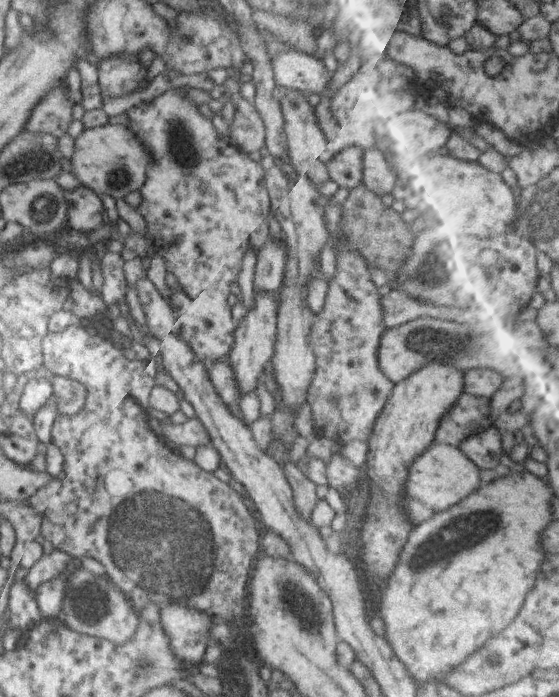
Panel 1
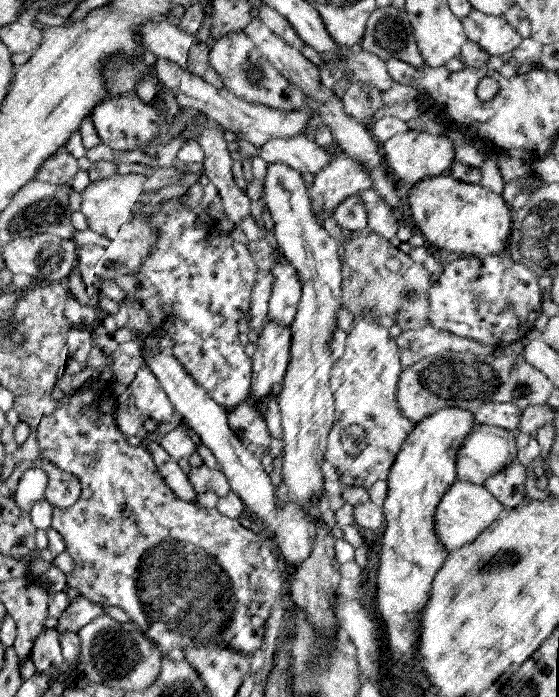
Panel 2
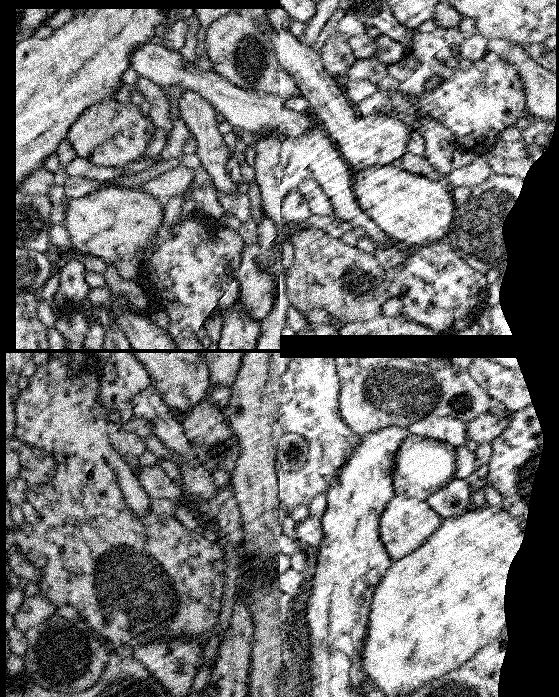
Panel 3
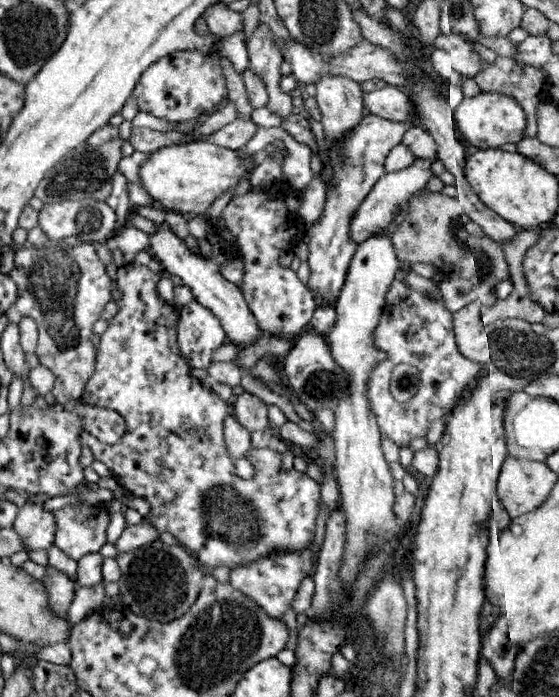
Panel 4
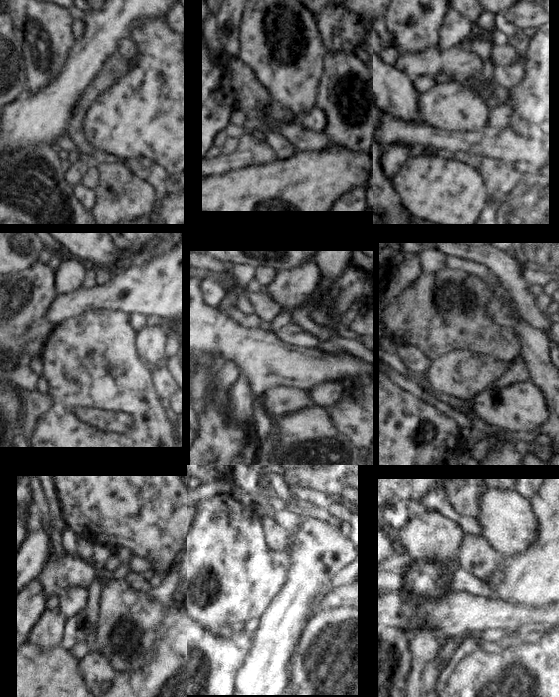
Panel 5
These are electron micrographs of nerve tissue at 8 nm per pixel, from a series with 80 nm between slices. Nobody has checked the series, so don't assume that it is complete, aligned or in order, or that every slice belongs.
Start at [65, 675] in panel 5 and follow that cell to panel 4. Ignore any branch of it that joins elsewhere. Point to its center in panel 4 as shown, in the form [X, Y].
[15, 603]

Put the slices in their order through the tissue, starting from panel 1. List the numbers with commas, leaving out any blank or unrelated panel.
1, 2, 3, 4, 5

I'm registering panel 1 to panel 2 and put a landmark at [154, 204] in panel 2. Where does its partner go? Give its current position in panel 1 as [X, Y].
[167, 123]

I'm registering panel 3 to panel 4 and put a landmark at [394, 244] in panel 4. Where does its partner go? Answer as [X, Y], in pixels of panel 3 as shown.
[285, 293]

